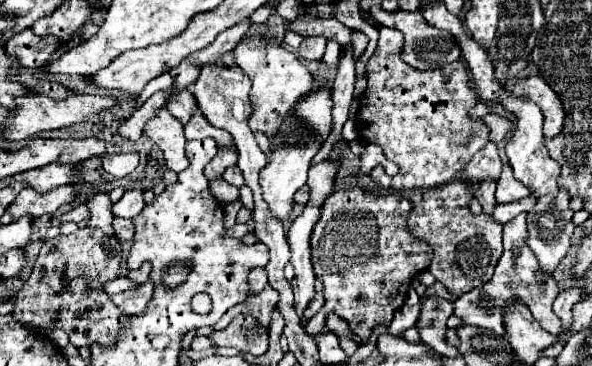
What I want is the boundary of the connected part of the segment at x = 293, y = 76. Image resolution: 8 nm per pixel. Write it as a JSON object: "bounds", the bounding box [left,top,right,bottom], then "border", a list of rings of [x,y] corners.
{"bounds":[233,35,313,139],"border":[[[249,35],[243,41],[239,41],[239,45],[233,49],[235,55],[235,63],[249,75],[253,89],[251,89],[251,107],[253,107],[253,115],[249,119],[249,127],[253,131],[263,131],[269,139],[273,139],[277,135],[277,127],[285,121],[285,117],[291,115],[291,109],[295,107],[295,103],[305,97],[311,89],[313,89],[313,77],[309,73],[309,69],[297,59],[293,57],[291,51],[283,49],[279,43],[271,43],[267,37],[263,35]]]}

